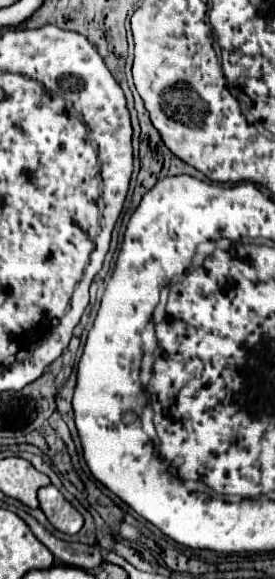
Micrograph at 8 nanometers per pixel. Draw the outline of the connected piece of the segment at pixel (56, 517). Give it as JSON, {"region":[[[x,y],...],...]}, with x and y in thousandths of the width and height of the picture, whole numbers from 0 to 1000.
{"region":[[[171,838],[142,848],[142,876],[171,889],[178,903],[222,921],[280,921],[302,910],[295,886],[215,851],[200,838]]]}

